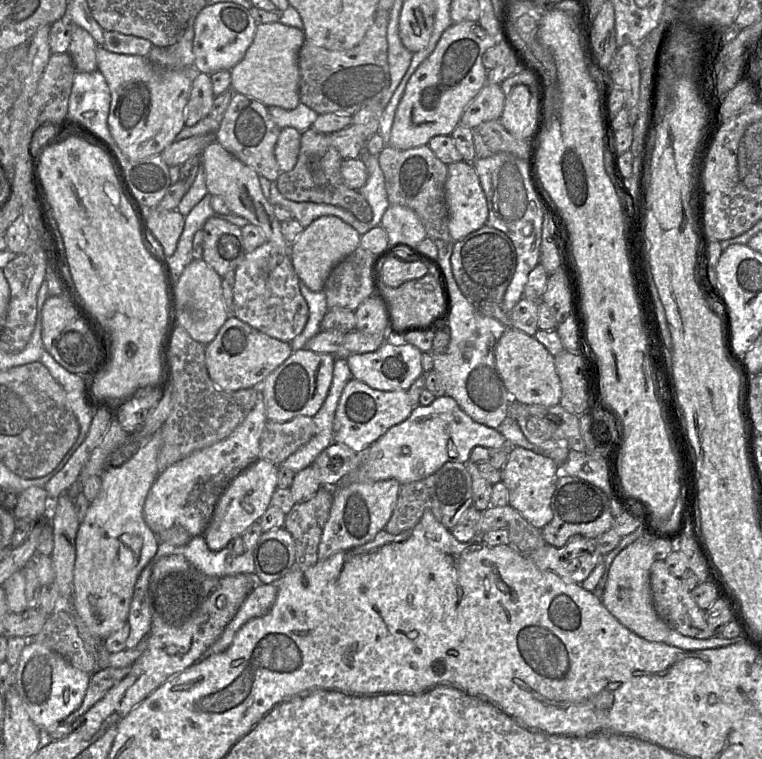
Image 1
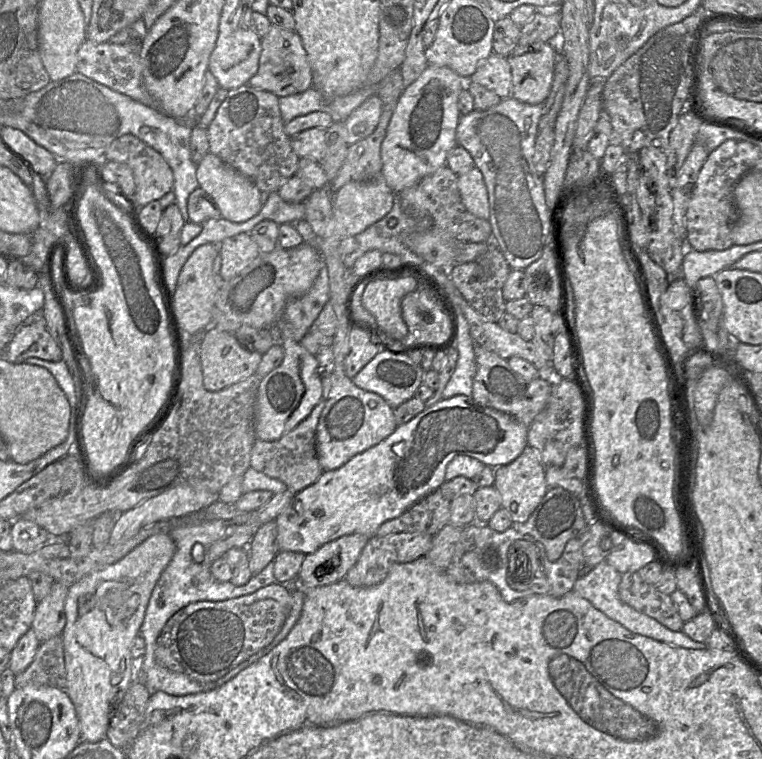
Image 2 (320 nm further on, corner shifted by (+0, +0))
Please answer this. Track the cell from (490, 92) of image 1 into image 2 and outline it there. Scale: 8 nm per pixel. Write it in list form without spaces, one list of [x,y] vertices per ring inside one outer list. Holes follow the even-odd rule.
[[[492,53],[481,62],[469,79],[493,91],[501,99],[511,97],[512,75],[507,57]]]

